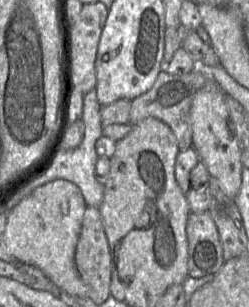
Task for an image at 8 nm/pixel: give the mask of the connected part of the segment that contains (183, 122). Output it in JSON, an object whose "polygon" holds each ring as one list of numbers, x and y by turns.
{"polygon":[[195,68,190,73,172,75,161,70,152,88,131,101,129,123,137,125,146,118,155,118,165,123,172,131,179,151,192,147,190,107,195,93,203,88,209,79,202,68]]}

